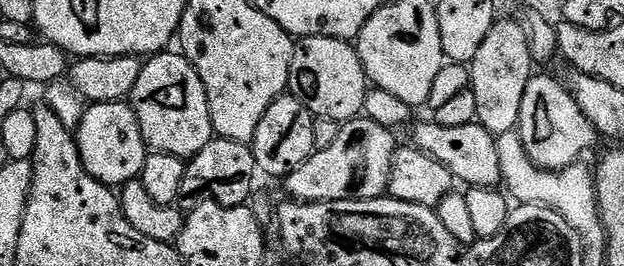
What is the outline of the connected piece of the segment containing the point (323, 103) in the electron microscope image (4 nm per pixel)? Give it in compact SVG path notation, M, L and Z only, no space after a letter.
M300 37L293 45L288 91L314 117L322 116L338 122L358 119L363 113L367 77L356 47L347 40Z

